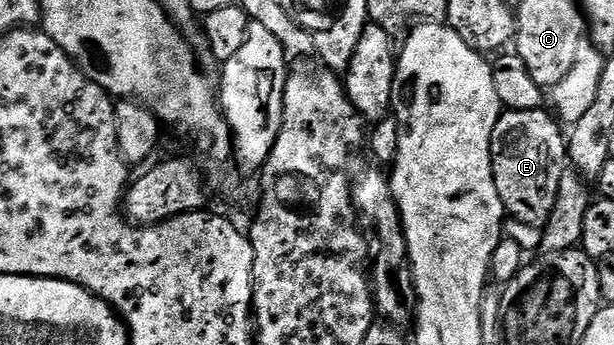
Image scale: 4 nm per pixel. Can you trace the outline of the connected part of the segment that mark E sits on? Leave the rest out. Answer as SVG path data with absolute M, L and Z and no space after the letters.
M546 108L500 112L497 127L493 127L491 162L497 195L506 216L512 221L542 230L553 215L553 203L557 201L561 175L569 169L567 137L560 122Z

